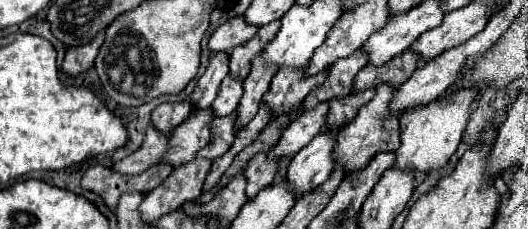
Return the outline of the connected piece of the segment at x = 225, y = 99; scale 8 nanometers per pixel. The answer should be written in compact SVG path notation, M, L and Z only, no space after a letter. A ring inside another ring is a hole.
M229 74L223 82L221 82L221 90L215 98L215 102L211 104L213 114L215 116L227 116L237 108L237 102L241 100L241 78L233 78L233 74Z

